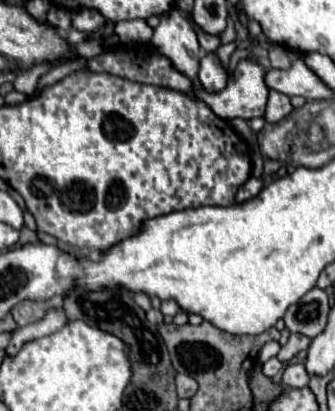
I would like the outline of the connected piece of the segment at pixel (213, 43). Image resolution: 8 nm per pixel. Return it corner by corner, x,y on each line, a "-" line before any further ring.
193,23
193,27
195,27
195,31
197,31
199,45
201,45
201,49
203,49
203,53
205,53
205,55
207,55
207,53
213,53
215,49
219,49
219,47
221,47
221,41
219,41
217,37
211,37
211,35
203,33
195,23

